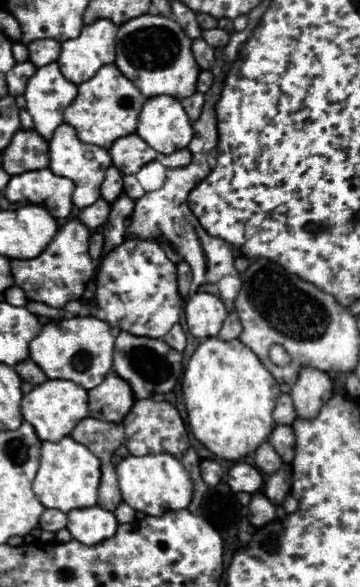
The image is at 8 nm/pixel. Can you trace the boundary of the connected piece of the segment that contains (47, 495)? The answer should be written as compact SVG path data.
M63 437L57 443L45 441L41 445L41 467L33 481L33 491L41 505L47 509L59 509L69 513L73 509L97 505L97 491L101 481L101 461L81 443L71 437Z

